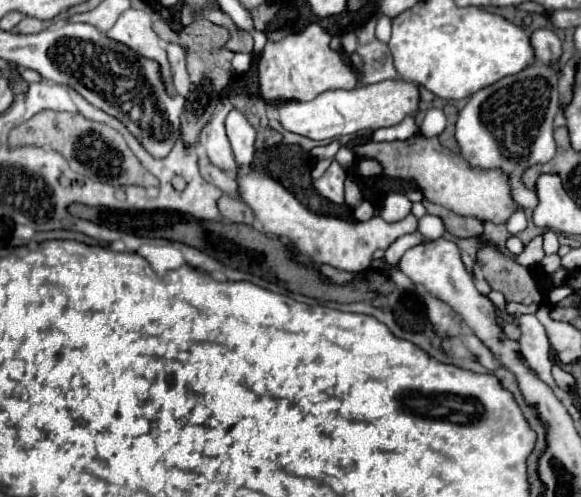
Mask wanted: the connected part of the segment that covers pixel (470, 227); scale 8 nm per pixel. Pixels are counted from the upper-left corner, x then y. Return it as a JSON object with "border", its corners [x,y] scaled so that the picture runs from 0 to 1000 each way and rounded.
{"border":[[[728,402],[731,419],[738,431],[752,431],[762,439],[766,447],[766,459],[780,471],[780,475],[790,475],[790,479],[807,479],[807,475],[821,475],[831,467],[831,451],[821,443],[821,439],[800,439],[800,435],[790,435],[762,414],[752,414],[752,410],[742,410],[735,402]]]}

